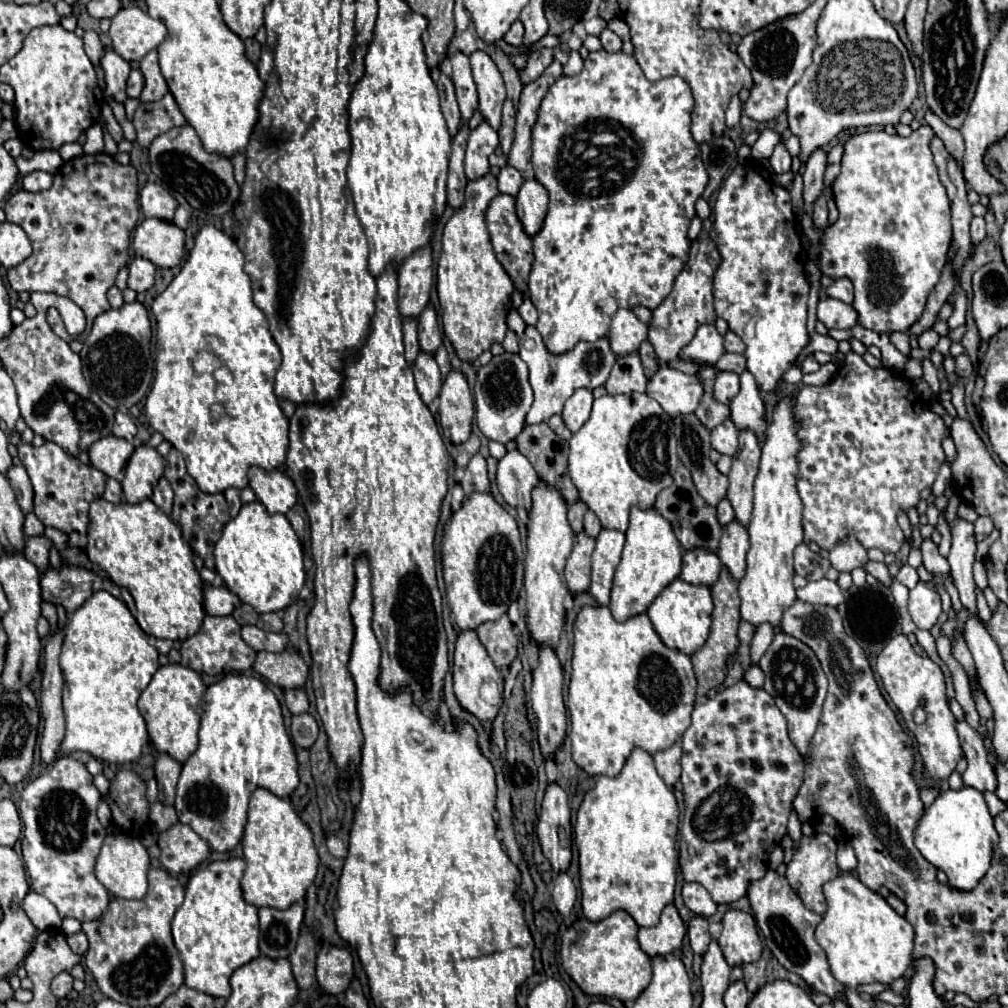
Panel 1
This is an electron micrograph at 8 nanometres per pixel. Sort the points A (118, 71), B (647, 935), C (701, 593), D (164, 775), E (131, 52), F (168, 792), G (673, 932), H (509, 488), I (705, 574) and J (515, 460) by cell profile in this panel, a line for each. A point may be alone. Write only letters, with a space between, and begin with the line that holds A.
A
B G
C
D F
E
H J
I

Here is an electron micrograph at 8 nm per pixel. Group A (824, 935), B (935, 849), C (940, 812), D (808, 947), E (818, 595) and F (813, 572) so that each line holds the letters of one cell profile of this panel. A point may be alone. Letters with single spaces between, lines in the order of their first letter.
A
B C
D
E
F

